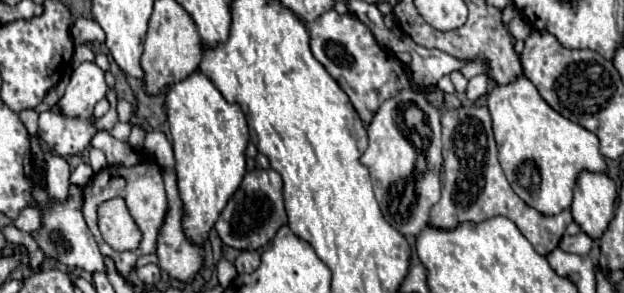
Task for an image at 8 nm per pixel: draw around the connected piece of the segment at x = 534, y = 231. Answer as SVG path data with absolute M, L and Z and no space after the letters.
M484 104L460 106L442 114L442 156L442 198L430 210L430 224L438 228L454 228L468 220L482 222L492 216L506 216L518 226L538 254L546 256L560 244L566 226L572 222L570 210L562 210L562 214L556 216L544 216L518 198L498 164L492 120Z

